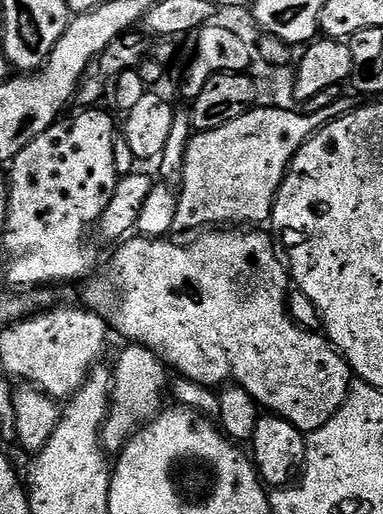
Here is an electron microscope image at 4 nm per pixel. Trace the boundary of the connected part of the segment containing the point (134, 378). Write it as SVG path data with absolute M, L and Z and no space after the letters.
M132 344L117 358L112 374L112 399L110 411L100 429L100 445L105 453L119 454L128 444L133 432L156 419L165 407L164 387L168 384L169 369L154 352L141 344Z

